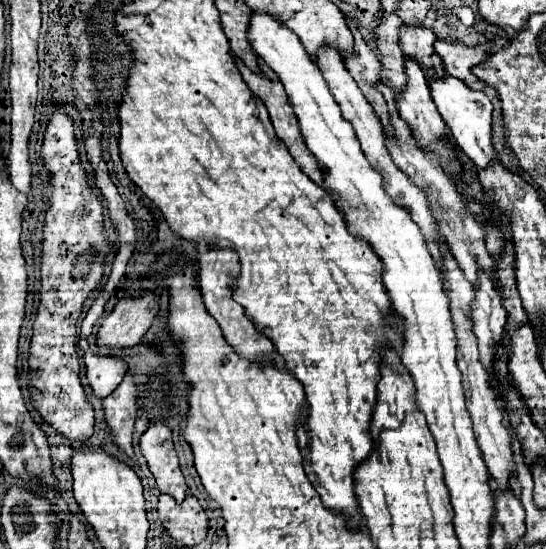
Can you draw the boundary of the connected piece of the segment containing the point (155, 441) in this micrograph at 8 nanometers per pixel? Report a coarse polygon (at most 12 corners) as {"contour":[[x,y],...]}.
{"contour":[[151,424],[139,440],[157,488],[183,502],[187,482],[171,430]]}

